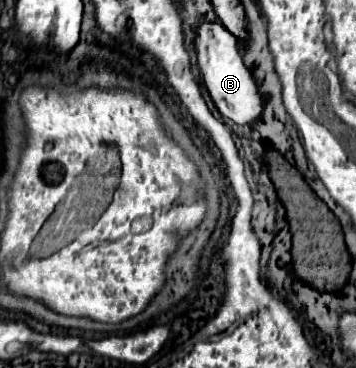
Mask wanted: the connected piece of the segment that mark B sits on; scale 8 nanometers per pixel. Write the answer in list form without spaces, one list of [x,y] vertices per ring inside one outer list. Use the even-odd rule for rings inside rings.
[[[203,19],[201,25],[195,29],[195,53],[203,85],[207,87],[217,111],[241,125],[257,119],[261,115],[261,95],[257,93],[251,73],[243,65],[243,59],[237,51],[237,39],[227,29],[223,29],[221,23]]]

